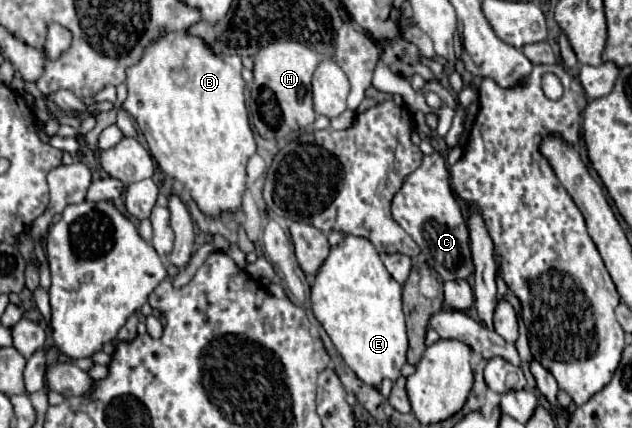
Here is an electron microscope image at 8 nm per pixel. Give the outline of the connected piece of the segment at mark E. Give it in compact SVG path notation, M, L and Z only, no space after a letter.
M349 235L341 245L331 247L311 287L311 309L343 361L363 383L377 389L383 379L401 377L401 367L407 363L401 285L387 273L369 239Z

